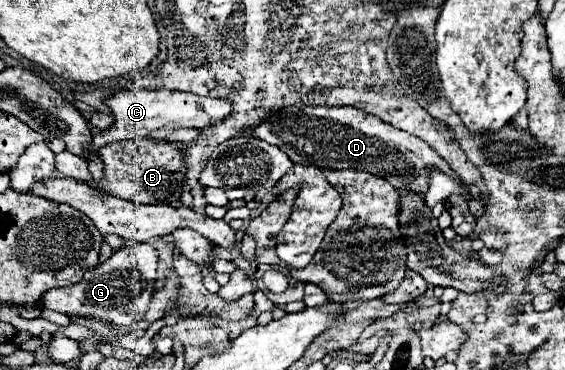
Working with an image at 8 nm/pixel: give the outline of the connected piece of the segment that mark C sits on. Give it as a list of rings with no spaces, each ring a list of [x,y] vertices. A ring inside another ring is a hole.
[[[145,88],[119,90],[113,96],[109,96],[105,104],[111,108],[115,116],[115,124],[113,124],[113,130],[107,130],[93,138],[91,150],[95,152],[109,142],[125,140],[125,138],[141,138],[159,128],[179,130],[179,128],[215,126],[233,114],[233,104],[229,100],[205,98],[205,96],[197,96],[191,92],[179,92],[179,90],[145,90]]]

